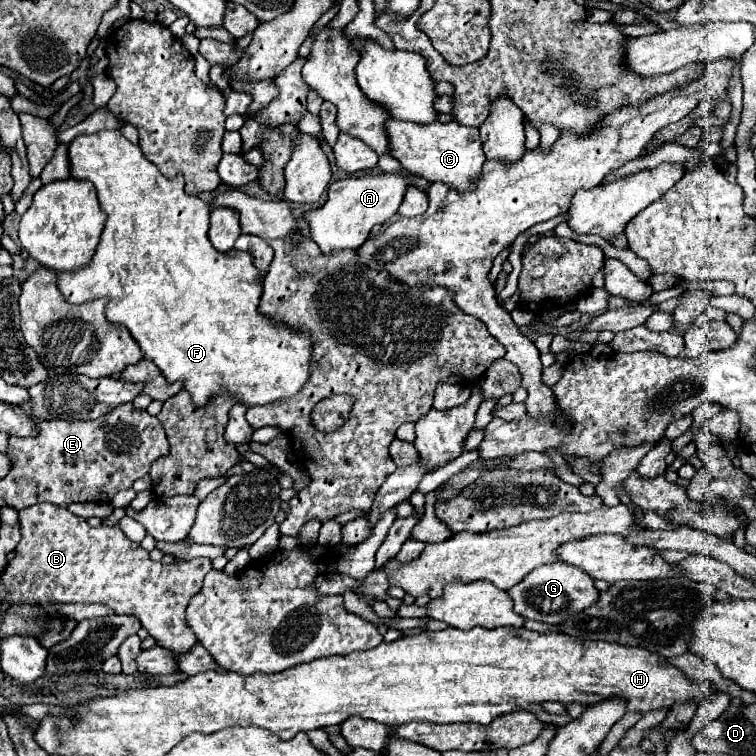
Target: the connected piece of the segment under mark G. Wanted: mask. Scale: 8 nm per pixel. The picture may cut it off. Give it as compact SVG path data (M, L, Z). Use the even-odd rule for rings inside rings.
M565 562L535 568L535 572L531 572L525 580L511 586L507 590L507 594L511 596L513 610L519 616L537 620L537 622L545 622L545 624L559 624L559 620L563 620L563 616L581 612L583 608L589 608L591 604L595 604L595 600L599 598L599 592L593 586L593 578L587 576L581 568L565 564Z

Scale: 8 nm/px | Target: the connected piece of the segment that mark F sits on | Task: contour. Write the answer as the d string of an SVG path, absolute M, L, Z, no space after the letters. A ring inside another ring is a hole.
M101 130L95 134L81 134L77 136L71 144L69 144L69 172L73 180L87 180L95 186L97 190L97 198L101 208L107 212L107 224L105 230L101 234L101 242L97 246L95 256L91 258L89 264L85 264L83 268L77 268L75 272L57 272L57 286L61 290L61 294L65 296L67 302L71 304L81 304L81 302L89 302L89 300L97 300L99 294L109 294L109 304L107 304L107 318L113 324L121 324L125 326L131 336L137 340L139 348L143 350L145 358L155 362L159 366L159 370L163 372L163 376L167 378L167 382L175 382L175 380L183 380L185 382L185 390L191 392L193 402L197 406L205 406L213 396L217 396L223 390L229 390L235 400L247 404L247 406L255 406L255 404L269 404L275 402L279 398L285 396L293 396L299 392L301 384L307 382L307 372L309 372L309 356L311 356L311 342L307 340L307 336L291 336L291 332L283 332L283 328L271 328L271 320L267 320L267 316L259 316L257 306L259 306L259 296L261 292L261 282L259 282L259 270L253 266L253 258L247 252L239 252L239 250L231 250L231 252L217 252L211 244L209 244L209 214L211 214L211 206L205 204L201 198L197 196L189 196L183 186L183 176L175 176L175 178L165 178L155 164L151 164L141 148L133 142L129 142L121 130Z

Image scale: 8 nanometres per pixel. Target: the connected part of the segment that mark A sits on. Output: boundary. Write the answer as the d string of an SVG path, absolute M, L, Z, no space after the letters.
M393 172L393 174L377 174L377 176L373 176L373 174L367 174L367 176L349 176L349 178L343 178L343 180L333 182L331 184L331 190L329 190L327 202L321 208L309 210L305 214L305 220L311 226L313 240L319 244L319 248L321 248L323 254L331 254L333 250L347 250L347 248L349 250L357 250L357 248L361 248L363 242L369 238L371 228L375 224L387 222L397 212L399 204L403 202L403 196L405 196L407 188L411 188L411 186L415 186L419 190L427 190L431 186L431 182L427 178L423 178L419 174L411 174L411 172L407 172L407 174Z

